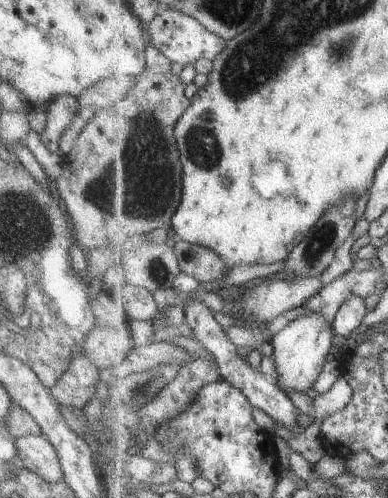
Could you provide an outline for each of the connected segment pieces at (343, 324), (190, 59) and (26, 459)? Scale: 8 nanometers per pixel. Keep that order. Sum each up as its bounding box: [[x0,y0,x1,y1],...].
[[334,296,368,338],[146,8,230,67],[16,435,62,482]]

